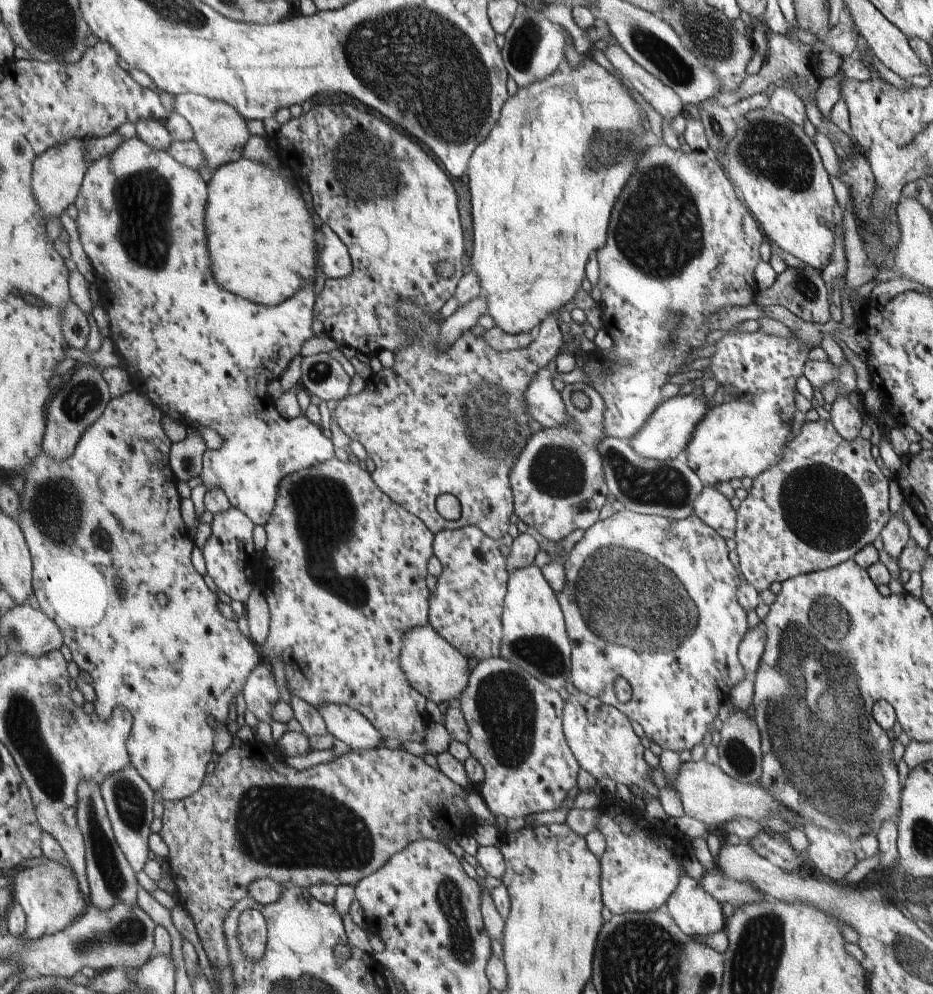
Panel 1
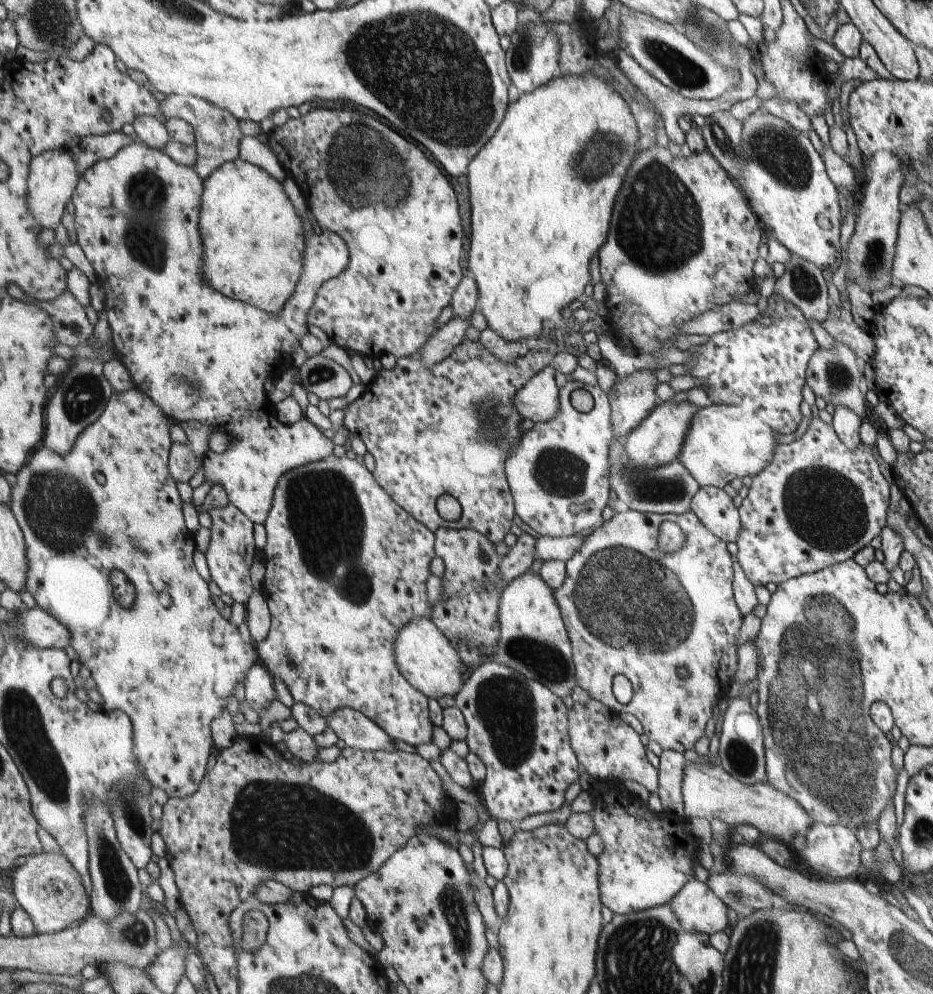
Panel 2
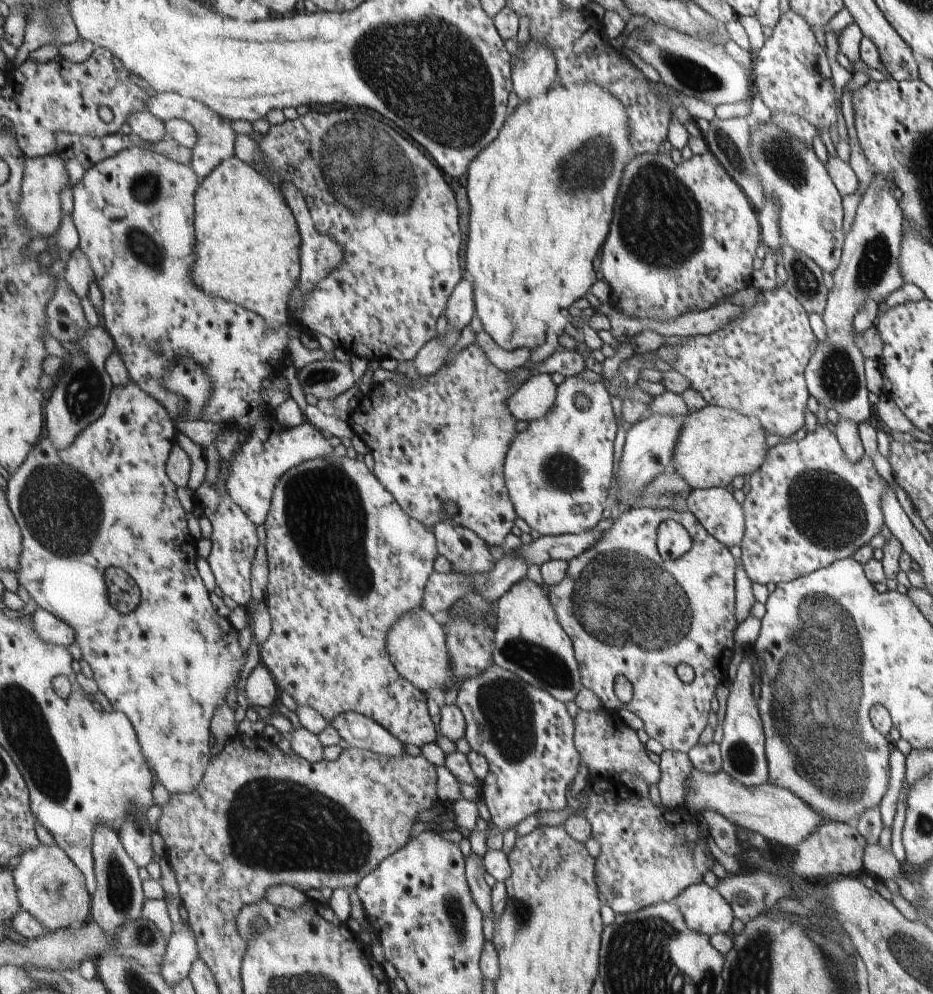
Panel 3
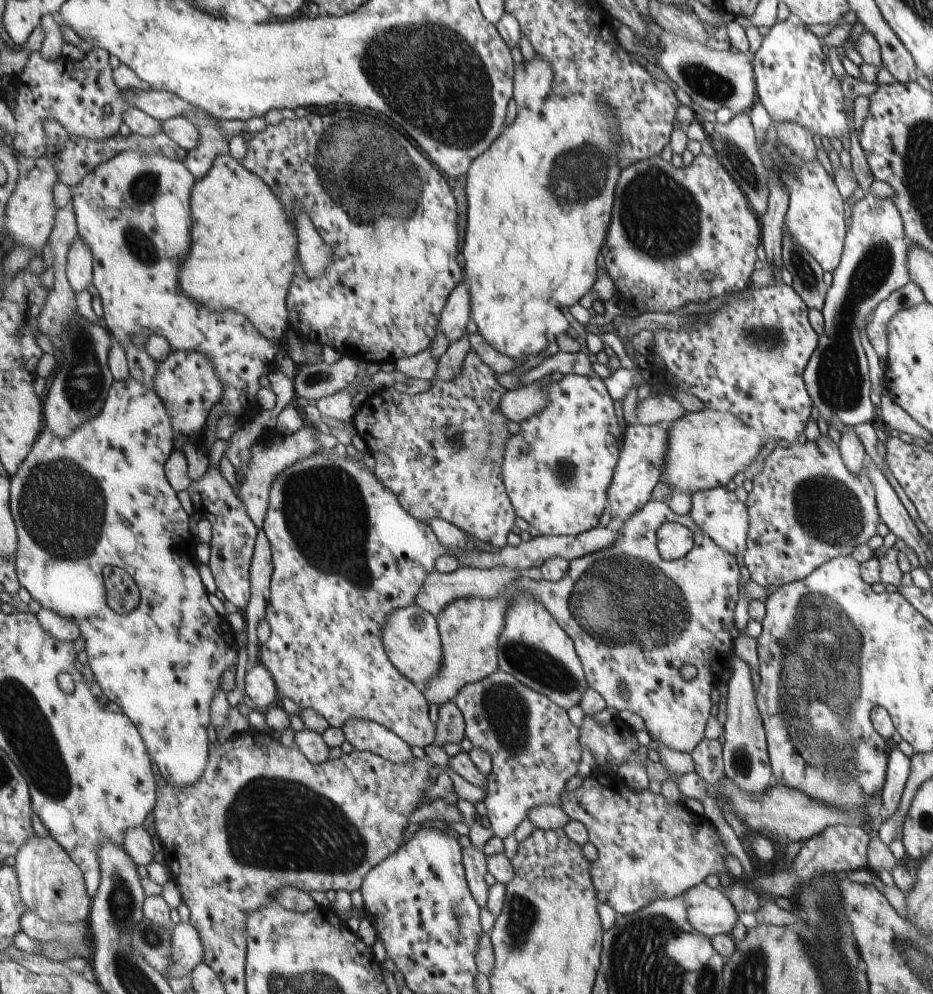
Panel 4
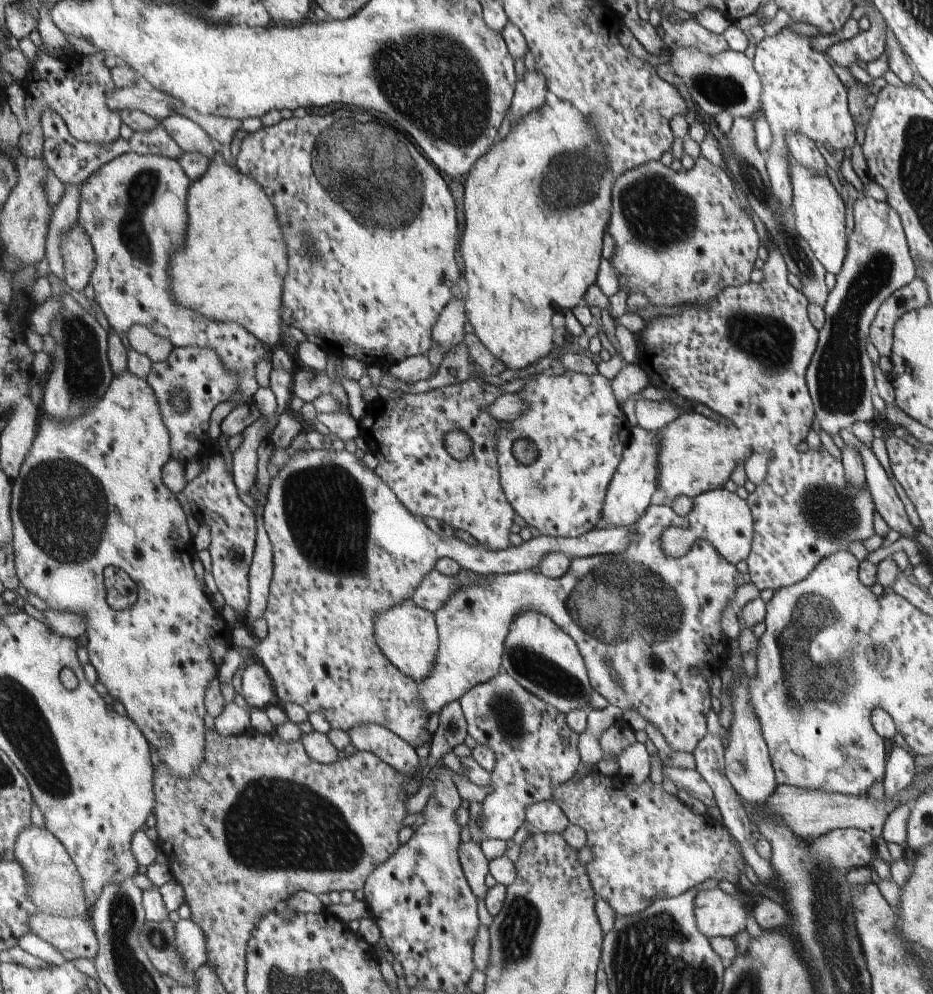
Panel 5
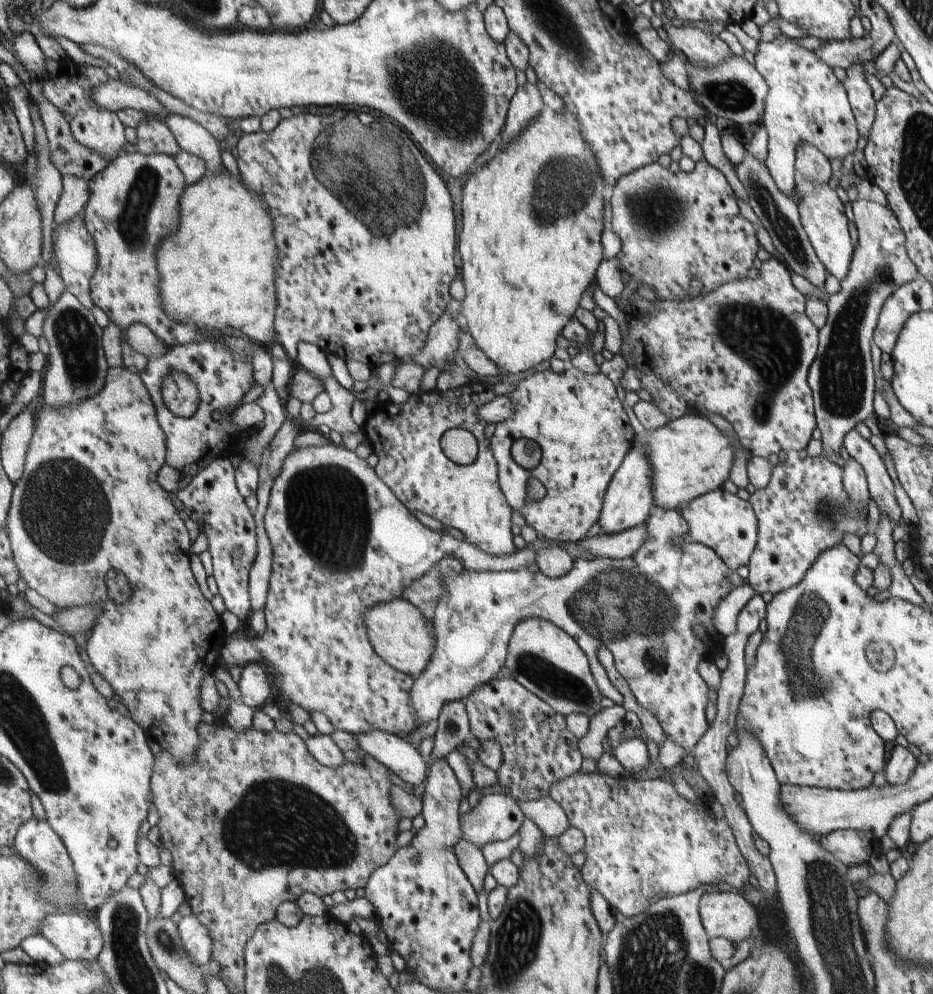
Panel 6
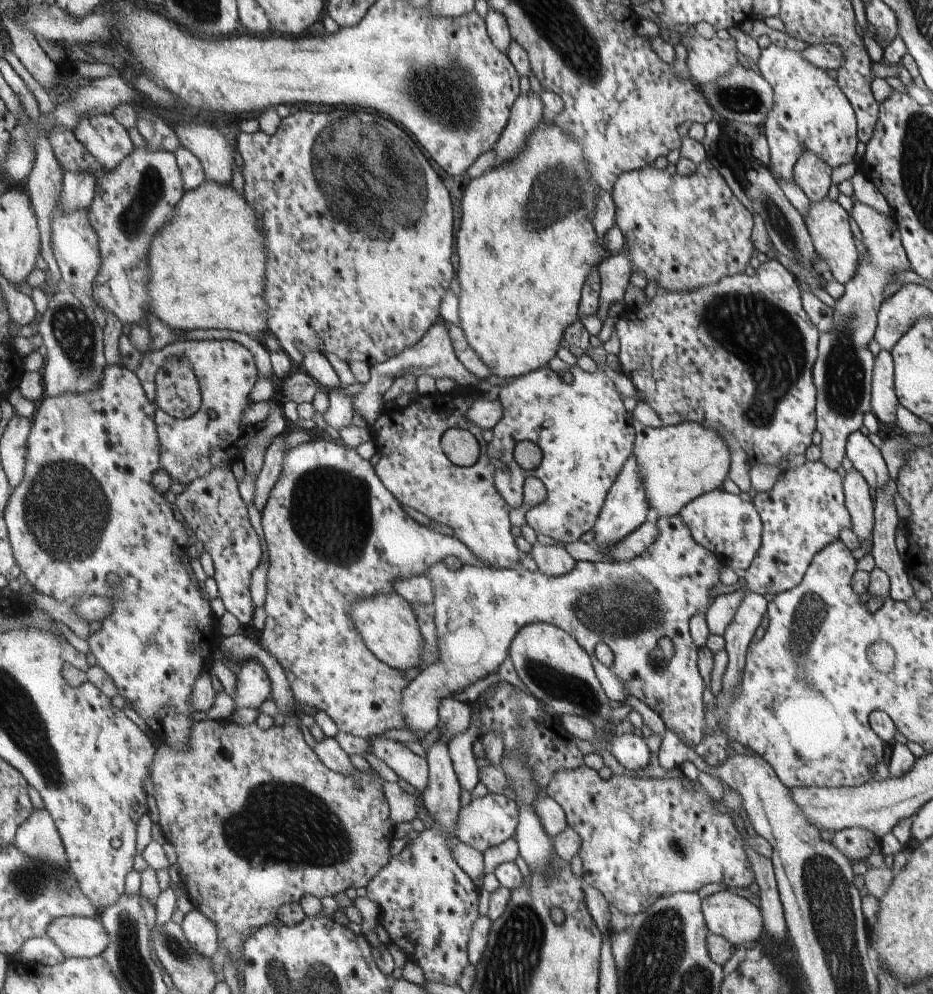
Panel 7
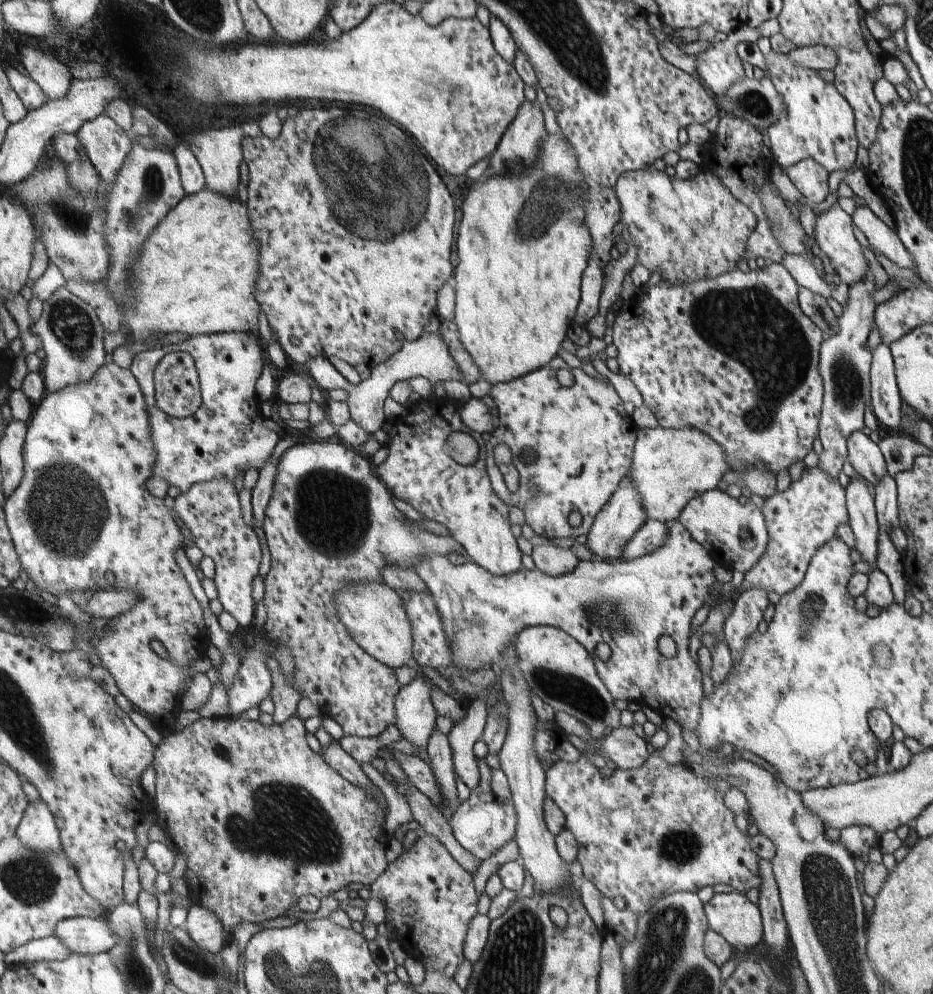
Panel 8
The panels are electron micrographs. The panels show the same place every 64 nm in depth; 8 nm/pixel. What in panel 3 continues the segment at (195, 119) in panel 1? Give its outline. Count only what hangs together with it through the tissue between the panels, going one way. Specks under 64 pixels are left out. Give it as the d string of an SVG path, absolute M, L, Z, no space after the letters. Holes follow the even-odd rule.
M167 92L158 93L146 100L148 112L165 122L170 119L182 119L189 122L196 131L197 142L192 148L191 167L195 170L199 182L206 178L222 160L234 157L234 142L236 142L236 132L232 128L231 121L224 116L208 108L206 104L192 100L192 98L180 96L178 93Z

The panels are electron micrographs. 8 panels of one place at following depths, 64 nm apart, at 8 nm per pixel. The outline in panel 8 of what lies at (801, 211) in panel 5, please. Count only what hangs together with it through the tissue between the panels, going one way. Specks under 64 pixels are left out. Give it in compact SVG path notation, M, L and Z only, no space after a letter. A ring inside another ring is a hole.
M836 202L826 212L816 215L813 242L818 244L823 255L832 261L834 272L840 277L841 283L854 285L864 281L869 274L869 262L864 257L862 246L854 236L853 220Z

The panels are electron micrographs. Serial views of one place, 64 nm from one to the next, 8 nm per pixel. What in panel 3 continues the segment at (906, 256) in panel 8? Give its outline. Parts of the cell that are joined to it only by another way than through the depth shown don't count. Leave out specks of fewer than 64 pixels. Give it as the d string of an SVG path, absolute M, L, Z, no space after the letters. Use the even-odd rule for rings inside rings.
M876 176L858 204L852 228L843 240L840 264L832 273L834 286L828 291L823 314L828 340L818 341L805 370L810 396L826 410L836 410L839 416L858 423L872 416L872 403L864 375L864 354L854 344L854 316L868 298L880 303L905 283L898 268L903 210L890 188L897 188L890 178Z

